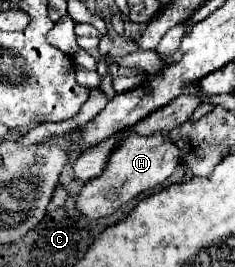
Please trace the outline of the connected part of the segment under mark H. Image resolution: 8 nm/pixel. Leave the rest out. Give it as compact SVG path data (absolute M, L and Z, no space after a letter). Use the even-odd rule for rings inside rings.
M128 134L118 146L114 146L114 154L110 154L106 170L98 178L92 178L84 184L82 192L76 198L76 208L90 220L110 216L140 192L152 190L154 186L162 184L178 164L180 150L178 146L174 146L174 142L170 142L168 134L150 134L150 138L142 134Z

